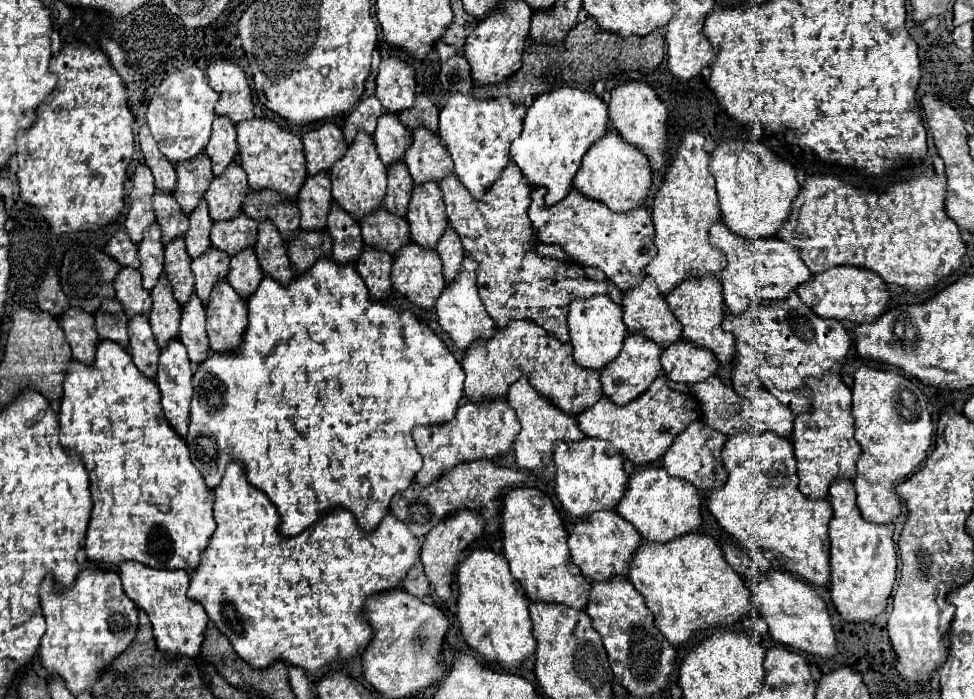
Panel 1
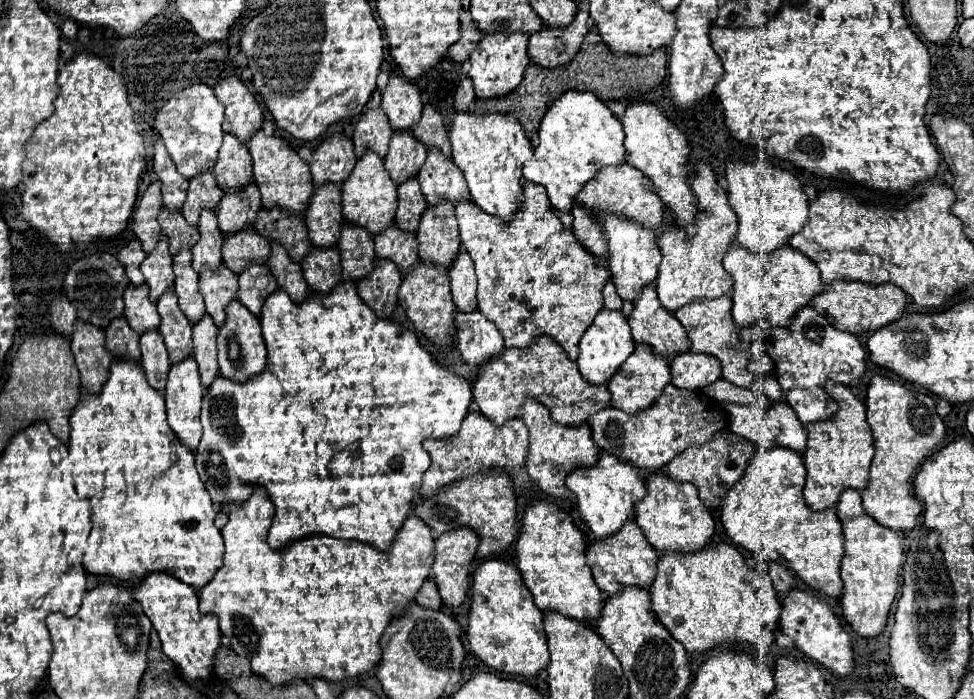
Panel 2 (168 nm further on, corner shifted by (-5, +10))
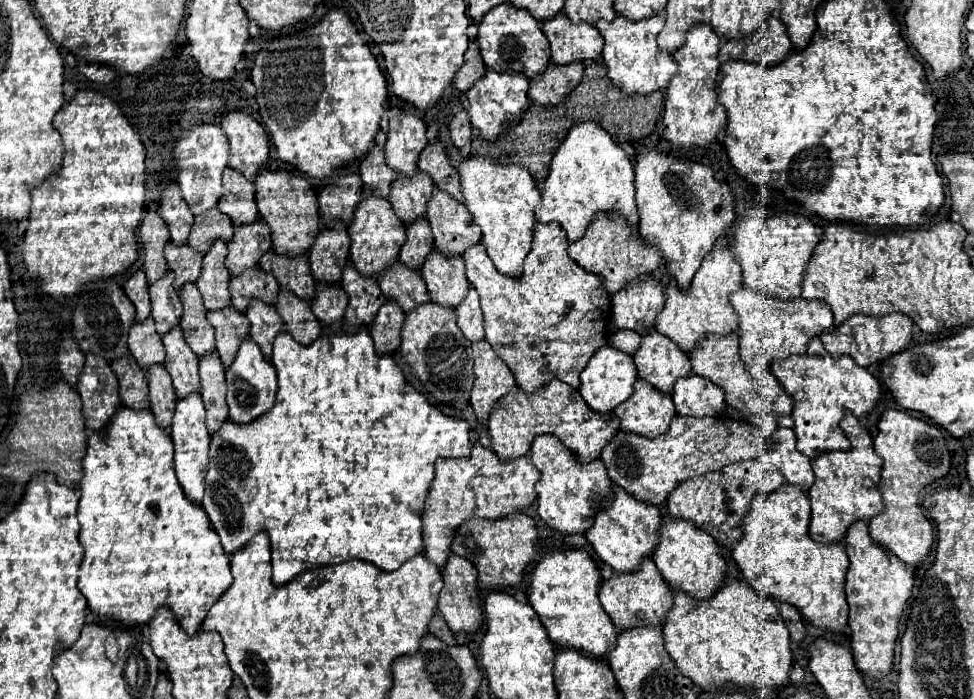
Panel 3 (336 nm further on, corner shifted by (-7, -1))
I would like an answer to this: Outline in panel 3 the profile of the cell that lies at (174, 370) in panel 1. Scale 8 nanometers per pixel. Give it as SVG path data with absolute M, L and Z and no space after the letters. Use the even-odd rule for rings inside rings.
M195 392L177 402L173 426L171 426L171 440L175 444L175 474L177 480L191 502L201 506L205 494L205 474L209 470L209 432L205 426L205 408L201 396Z

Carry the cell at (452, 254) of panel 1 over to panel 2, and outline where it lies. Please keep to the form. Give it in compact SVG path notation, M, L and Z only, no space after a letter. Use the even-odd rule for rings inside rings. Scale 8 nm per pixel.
M459 249L455 261L451 263L449 277L451 277L451 293L457 309L475 309L477 277L475 277L473 261L465 249Z

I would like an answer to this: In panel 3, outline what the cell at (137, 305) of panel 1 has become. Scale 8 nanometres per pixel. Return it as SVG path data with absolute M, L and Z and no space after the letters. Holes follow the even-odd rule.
M149 318L143 324L135 324L129 332L129 352L143 370L165 362L165 348L161 336L155 332L155 322Z

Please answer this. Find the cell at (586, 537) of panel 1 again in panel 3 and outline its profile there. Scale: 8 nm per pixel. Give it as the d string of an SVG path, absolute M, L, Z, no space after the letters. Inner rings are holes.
M647 558L641 564L641 570L633 574L615 574L607 582L601 584L599 592L601 604L605 612L611 616L613 624L619 630L627 628L637 628L637 626L649 626L649 624L665 624L665 618L673 606L673 592L661 578L655 562Z

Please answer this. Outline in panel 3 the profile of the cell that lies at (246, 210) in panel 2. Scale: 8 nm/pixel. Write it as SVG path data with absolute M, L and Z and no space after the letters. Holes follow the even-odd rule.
M263 220L247 224L247 228L235 228L231 244L227 244L227 270L231 276L239 276L247 268L257 268L259 260L271 248L271 232Z

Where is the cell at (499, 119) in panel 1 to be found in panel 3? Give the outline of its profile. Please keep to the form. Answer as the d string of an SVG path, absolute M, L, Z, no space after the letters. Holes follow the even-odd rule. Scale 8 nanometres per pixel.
M471 156L461 162L459 176L463 196L467 200L467 210L483 230L483 244L489 258L501 274L519 278L523 274L523 260L531 250L533 230L537 222L535 214L541 204L541 194L531 174L527 168L519 168L517 164L501 166L493 160Z

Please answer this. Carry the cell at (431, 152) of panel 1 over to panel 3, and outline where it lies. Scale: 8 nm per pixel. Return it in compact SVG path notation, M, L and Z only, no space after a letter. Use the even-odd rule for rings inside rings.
M439 188L433 190L433 198L427 204L427 220L429 220L429 226L435 236L435 248L447 258L463 256L471 246L481 242L483 234L481 234L481 228L475 224L471 212L467 212L467 208L463 204L459 204L457 200L447 196L447 192L439 192Z

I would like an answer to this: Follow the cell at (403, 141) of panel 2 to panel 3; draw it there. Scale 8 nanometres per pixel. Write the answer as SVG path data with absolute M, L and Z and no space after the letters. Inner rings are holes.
M417 172L413 178L397 176L397 180L391 186L391 206L399 220L409 226L415 220L423 218L427 212L427 202L431 200L433 184L431 178L425 172Z

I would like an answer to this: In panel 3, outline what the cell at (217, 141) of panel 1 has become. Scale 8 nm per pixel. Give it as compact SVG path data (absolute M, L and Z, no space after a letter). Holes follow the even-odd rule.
M227 168L223 174L223 198L219 200L217 210L227 214L233 226L253 224L259 218L253 182L245 180L245 176L237 170Z

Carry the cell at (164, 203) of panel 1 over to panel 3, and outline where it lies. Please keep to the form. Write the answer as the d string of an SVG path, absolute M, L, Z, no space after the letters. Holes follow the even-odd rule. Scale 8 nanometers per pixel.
M173 242L165 248L165 260L169 270L175 274L175 288L181 290L185 284L195 284L201 274L203 256L191 246L177 246Z

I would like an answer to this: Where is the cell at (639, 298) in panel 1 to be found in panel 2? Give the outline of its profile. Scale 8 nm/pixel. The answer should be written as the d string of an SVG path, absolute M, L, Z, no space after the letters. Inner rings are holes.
M653 283L645 285L641 295L633 301L629 327L635 343L649 343L653 351L663 357L689 349L689 337L683 325L659 303Z

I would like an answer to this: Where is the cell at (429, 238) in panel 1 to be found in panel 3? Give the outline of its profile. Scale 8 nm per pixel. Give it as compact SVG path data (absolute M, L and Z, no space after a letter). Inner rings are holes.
M433 250L421 268L421 276L427 284L431 302L435 304L457 308L469 292L463 258L445 258Z

